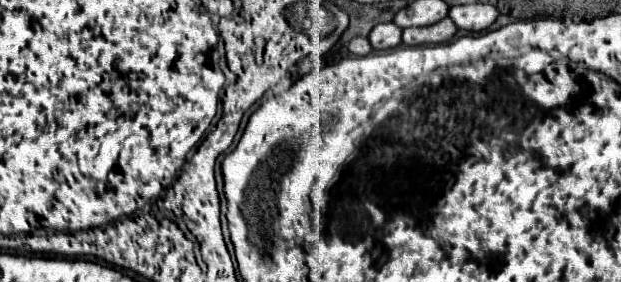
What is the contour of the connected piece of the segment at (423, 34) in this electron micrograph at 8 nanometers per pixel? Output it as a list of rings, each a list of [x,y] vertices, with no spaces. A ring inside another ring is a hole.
[[[445,17],[435,25],[427,27],[413,27],[413,29],[403,29],[403,43],[405,45],[435,45],[435,43],[445,43],[455,35],[457,27],[455,23]]]

